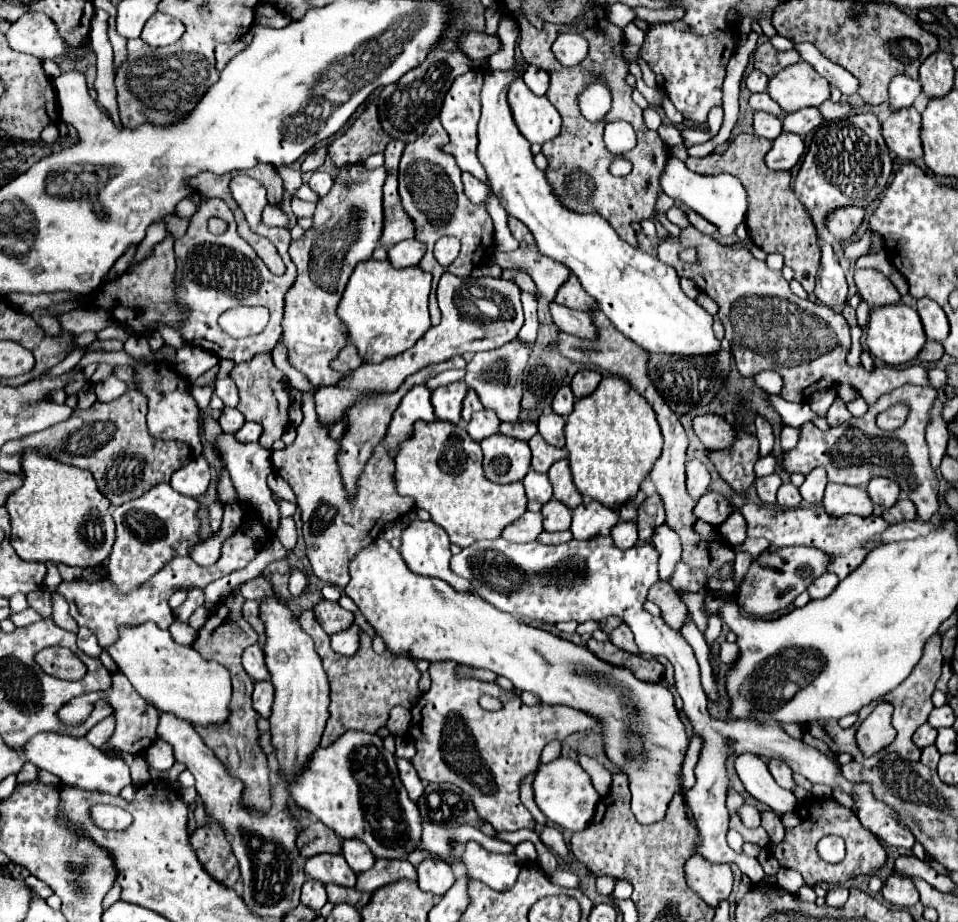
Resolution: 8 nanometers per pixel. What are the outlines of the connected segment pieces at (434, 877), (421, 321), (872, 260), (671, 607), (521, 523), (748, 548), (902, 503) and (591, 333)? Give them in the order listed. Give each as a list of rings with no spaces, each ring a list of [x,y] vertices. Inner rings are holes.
[[[425,858],[419,866],[417,866],[417,874],[419,874],[419,888],[423,892],[431,892],[433,896],[443,896],[455,882],[455,876],[449,868],[449,864],[441,858]]]
[[[405,240],[389,248],[391,264],[387,260],[365,260],[353,270],[343,298],[337,306],[337,316],[345,326],[347,342],[351,342],[357,348],[365,362],[377,364],[389,356],[397,356],[409,350],[431,328],[427,308],[431,276],[417,268],[423,254],[425,244],[417,240]]]
[[[885,251],[876,255],[862,256],[860,259],[857,259],[854,268],[857,270],[862,267],[876,267],[876,270],[882,272],[887,277],[896,271],[895,267],[889,262]]]
[[[657,582],[650,588],[647,599],[661,608],[661,618],[667,626],[671,626],[675,632],[681,630],[687,618],[687,606],[679,600],[677,592],[667,582]]]
[[[525,512],[521,518],[517,518],[517,522],[505,526],[501,536],[509,542],[533,542],[543,532],[541,522],[543,522],[541,514]]]
[[[747,538],[741,546],[735,546],[735,552],[747,552],[747,554],[751,554],[751,556],[755,558],[755,556],[761,554],[767,546],[769,546],[767,540],[753,540],[753,538]]]
[[[901,496],[891,508],[883,510],[881,516],[889,522],[889,524],[897,524],[897,522],[905,522],[905,520],[915,520],[917,514],[915,514],[915,506],[909,498]]]
[[[555,300],[549,302],[549,312],[553,316],[553,322],[559,326],[559,330],[577,334],[581,338],[595,338],[595,326],[593,322],[589,322],[591,320],[589,314],[561,306]]]

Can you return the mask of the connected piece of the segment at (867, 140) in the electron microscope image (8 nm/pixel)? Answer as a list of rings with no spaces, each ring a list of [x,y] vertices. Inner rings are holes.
[[[873,112],[855,114],[845,120],[827,122],[815,132],[793,188],[815,226],[825,228],[825,218],[841,206],[871,206],[885,190],[891,168],[891,154],[881,136],[877,116]]]

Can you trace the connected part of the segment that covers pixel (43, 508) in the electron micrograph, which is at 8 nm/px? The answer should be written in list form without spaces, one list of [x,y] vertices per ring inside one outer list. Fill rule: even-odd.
[[[29,448],[23,452],[21,460],[23,468],[23,484],[9,494],[5,508],[11,516],[11,546],[23,560],[35,562],[53,562],[53,564],[69,564],[81,568],[99,566],[109,554],[115,542],[115,522],[109,512],[111,502],[97,490],[93,476],[75,466],[67,466],[65,462],[51,460],[43,456],[39,448]]]

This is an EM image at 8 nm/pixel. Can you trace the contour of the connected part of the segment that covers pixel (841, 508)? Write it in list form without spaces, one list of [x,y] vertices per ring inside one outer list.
[[[827,484],[823,496],[823,508],[829,516],[869,516],[873,512],[873,504],[867,492],[859,486],[845,486],[845,484]]]

